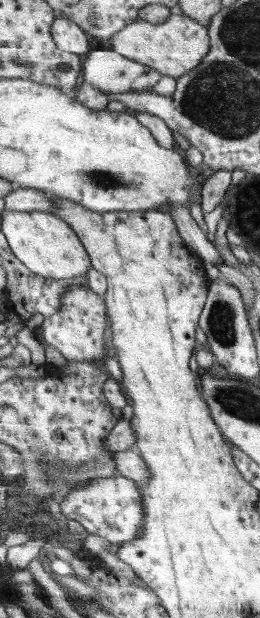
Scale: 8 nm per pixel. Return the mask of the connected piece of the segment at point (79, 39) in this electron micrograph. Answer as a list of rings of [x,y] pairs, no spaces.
[[[65,16],[57,18],[52,25],[52,36],[59,49],[77,55],[91,51],[89,37],[85,33],[86,30],[82,26]]]

